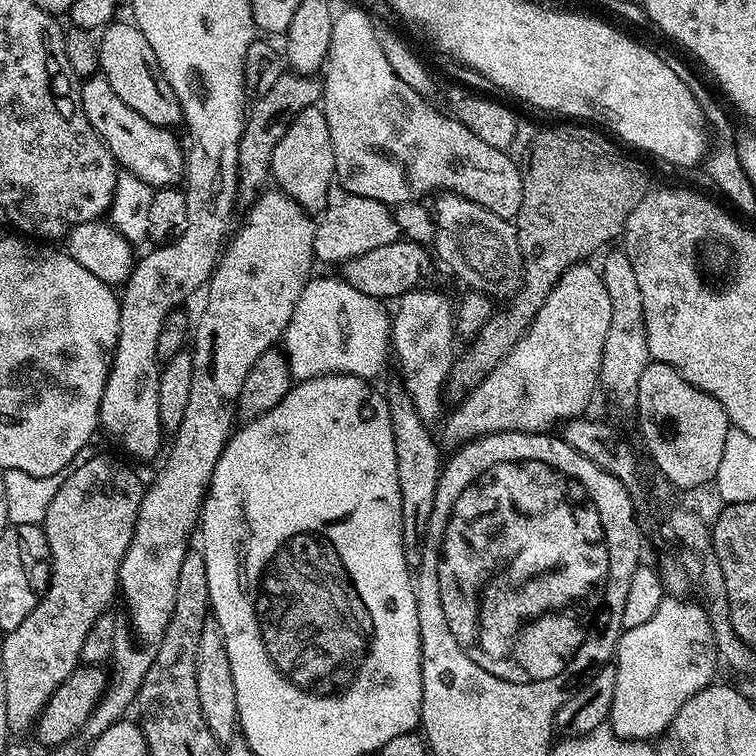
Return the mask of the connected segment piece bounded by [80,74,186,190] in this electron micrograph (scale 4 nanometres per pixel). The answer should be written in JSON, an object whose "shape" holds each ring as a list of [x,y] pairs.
{"shape":[[[103,74],[89,76],[80,85],[82,110],[94,126],[94,130],[102,138],[102,142],[110,150],[117,165],[125,173],[137,176],[152,189],[176,186],[181,183],[186,163],[186,152],[176,141],[176,132],[154,126],[154,122],[146,122],[142,114],[130,110],[114,90],[110,90],[110,82],[106,82]]]}

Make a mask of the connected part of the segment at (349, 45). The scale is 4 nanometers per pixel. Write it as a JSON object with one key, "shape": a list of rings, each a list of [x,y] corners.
{"shape":[[[348,8],[345,12],[337,11],[330,30],[328,58],[325,60],[322,69],[322,111],[326,118],[326,126],[330,130],[330,146],[334,150],[335,183],[339,187],[341,184],[345,188],[343,191],[347,195],[374,198],[378,202],[389,206],[406,204],[415,201],[417,198],[424,198],[420,196],[430,195],[429,197],[431,197],[433,194],[457,192],[460,196],[465,196],[474,202],[478,202],[478,206],[498,214],[498,218],[515,221],[518,210],[522,206],[522,190],[524,189],[521,165],[519,163],[516,165],[508,157],[509,153],[505,149],[486,146],[486,142],[482,142],[482,138],[477,138],[475,134],[470,134],[470,130],[466,130],[466,126],[462,121],[456,119],[455,115],[448,114],[448,116],[443,116],[442,113],[436,112],[434,105],[427,104],[424,100],[427,99],[421,93],[413,90],[406,82],[402,82],[402,78],[398,78],[398,74],[394,74],[394,70],[390,70],[390,62],[386,62],[386,54],[380,45],[378,28],[372,25],[371,18],[360,8]]]}

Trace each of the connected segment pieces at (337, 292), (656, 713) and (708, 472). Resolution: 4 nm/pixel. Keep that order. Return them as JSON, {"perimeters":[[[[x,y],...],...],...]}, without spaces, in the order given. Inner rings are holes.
{"perimeters":[[[[324,276],[321,280],[309,279],[302,290],[302,298],[298,298],[298,306],[294,306],[294,314],[286,326],[282,337],[282,351],[288,358],[288,365],[297,381],[309,380],[315,376],[329,376],[332,372],[345,372],[351,376],[373,378],[390,360],[390,337],[392,321],[390,312],[381,301],[370,298],[370,294],[362,294],[362,290],[354,290],[344,279]]],[[[665,598],[662,606],[654,610],[654,618],[642,622],[642,626],[624,628],[620,641],[616,643],[614,667],[614,702],[608,715],[607,723],[612,732],[626,740],[655,741],[667,732],[670,722],[682,710],[685,702],[698,690],[713,683],[718,666],[714,634],[711,633],[710,622],[707,621],[705,605],[691,604],[688,598]]],[[[649,363],[638,380],[637,404],[634,416],[640,423],[640,436],[656,463],[661,477],[668,480],[673,489],[700,488],[703,484],[711,485],[718,474],[718,466],[722,466],[722,452],[730,445],[728,433],[730,421],[726,410],[710,394],[695,388],[678,370],[668,364]]]]}

